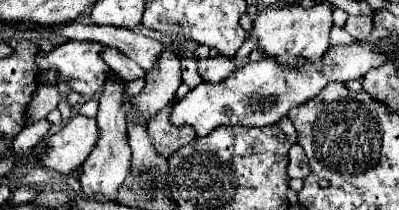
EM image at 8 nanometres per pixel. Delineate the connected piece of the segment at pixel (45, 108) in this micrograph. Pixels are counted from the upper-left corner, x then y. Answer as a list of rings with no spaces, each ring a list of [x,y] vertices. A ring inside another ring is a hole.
[[[40,85],[34,99],[32,99],[32,105],[28,107],[28,123],[34,123],[34,121],[40,121],[40,119],[46,119],[46,115],[56,109],[60,101],[60,93],[58,93],[58,87],[48,87],[48,85]]]

